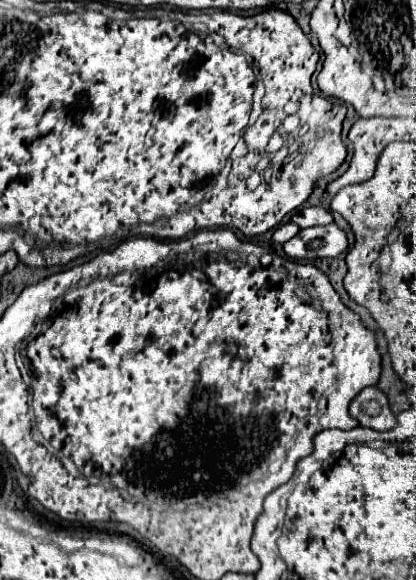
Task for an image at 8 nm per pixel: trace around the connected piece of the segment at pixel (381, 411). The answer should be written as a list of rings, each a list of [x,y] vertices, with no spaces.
[[[376,386],[364,388],[354,398],[354,402],[350,404],[350,416],[356,418],[360,426],[380,430],[380,432],[392,430],[396,426],[396,416],[390,410],[388,398]]]

